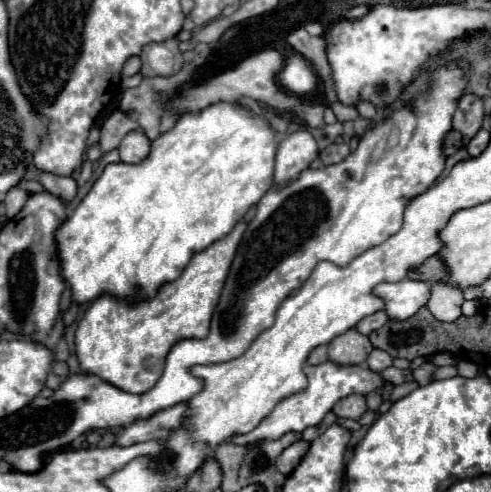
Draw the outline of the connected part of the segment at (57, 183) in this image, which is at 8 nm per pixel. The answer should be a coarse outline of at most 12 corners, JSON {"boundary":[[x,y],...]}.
{"boundary":[[40,172],[44,190],[66,202],[76,198],[74,178]]}

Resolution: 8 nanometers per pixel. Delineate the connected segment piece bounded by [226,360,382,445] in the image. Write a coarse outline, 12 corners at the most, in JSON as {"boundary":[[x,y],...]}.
{"boundary":[[306,364],[308,388],[278,402],[252,432],[226,442],[276,440],[320,424],[342,396],[382,386],[376,372]]}

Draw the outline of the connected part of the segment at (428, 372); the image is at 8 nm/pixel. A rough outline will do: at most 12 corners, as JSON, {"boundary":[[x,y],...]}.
{"boundary":[[424,362],[422,366],[412,370],[414,380],[420,386],[430,382],[434,364]]}

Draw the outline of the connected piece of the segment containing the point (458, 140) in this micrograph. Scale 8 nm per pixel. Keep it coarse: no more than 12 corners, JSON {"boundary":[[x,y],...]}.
{"boundary":[[448,132],[444,142],[444,154],[450,156],[462,148],[462,134]]}

